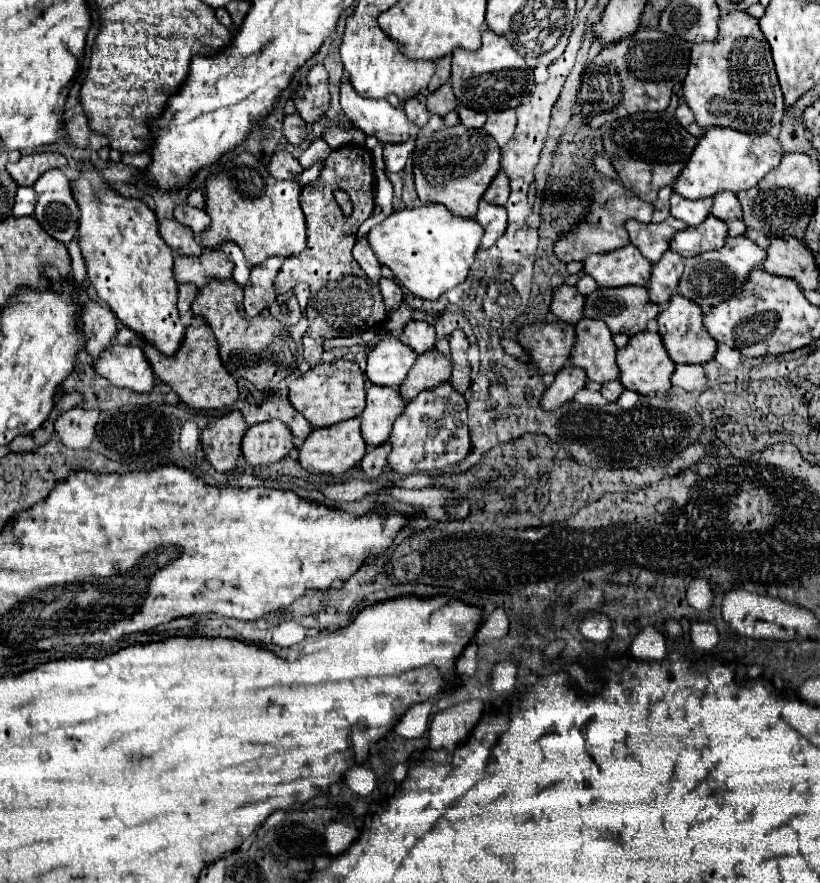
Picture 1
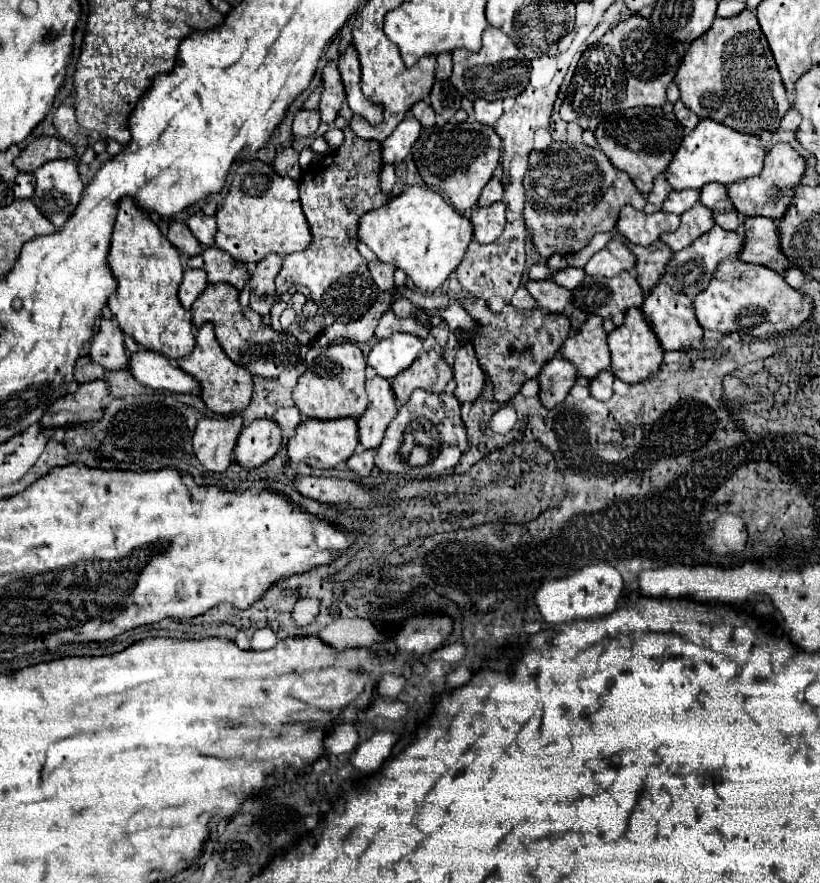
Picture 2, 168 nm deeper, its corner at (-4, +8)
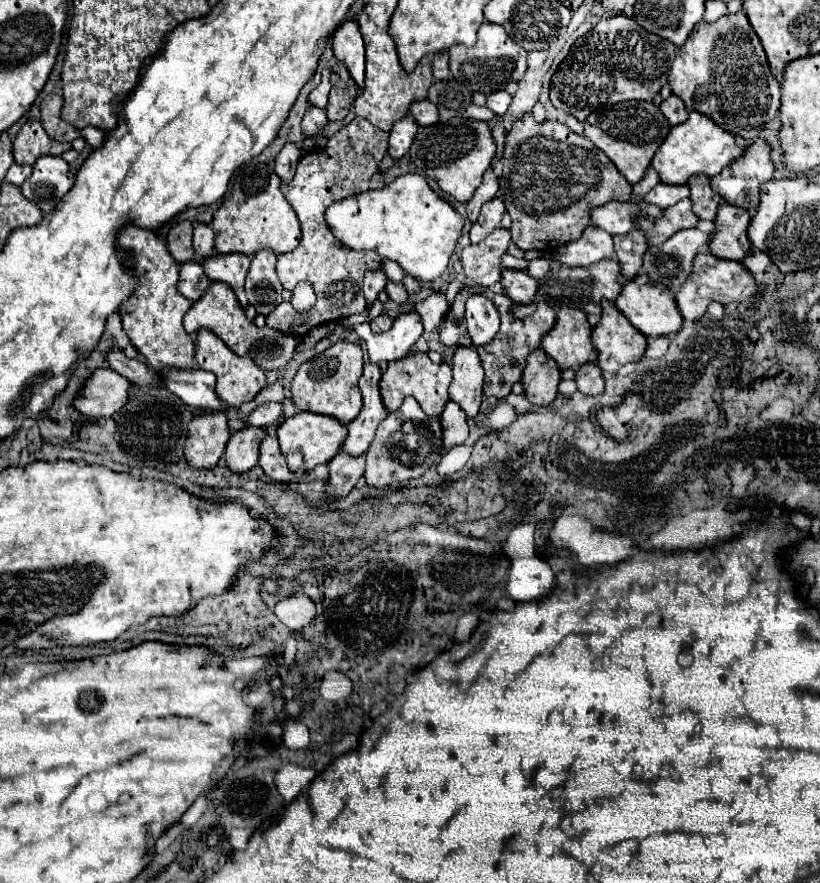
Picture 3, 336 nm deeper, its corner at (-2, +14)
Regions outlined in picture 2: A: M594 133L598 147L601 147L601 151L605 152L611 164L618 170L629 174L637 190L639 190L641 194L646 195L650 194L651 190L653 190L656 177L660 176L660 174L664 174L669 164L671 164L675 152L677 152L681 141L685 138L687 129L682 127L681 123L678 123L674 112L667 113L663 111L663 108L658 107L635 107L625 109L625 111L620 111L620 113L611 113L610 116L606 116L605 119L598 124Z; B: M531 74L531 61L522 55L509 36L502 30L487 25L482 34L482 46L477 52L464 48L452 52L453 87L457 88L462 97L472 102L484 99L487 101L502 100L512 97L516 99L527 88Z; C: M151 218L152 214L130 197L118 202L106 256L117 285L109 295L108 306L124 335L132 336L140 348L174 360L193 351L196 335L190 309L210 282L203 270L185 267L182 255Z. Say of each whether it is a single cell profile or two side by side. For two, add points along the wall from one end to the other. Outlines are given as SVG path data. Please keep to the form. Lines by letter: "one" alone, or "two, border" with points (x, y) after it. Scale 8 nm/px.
A: one
B: one
C: two, border (185, 267), (178, 286), (177, 296), (180, 303), (189, 310)

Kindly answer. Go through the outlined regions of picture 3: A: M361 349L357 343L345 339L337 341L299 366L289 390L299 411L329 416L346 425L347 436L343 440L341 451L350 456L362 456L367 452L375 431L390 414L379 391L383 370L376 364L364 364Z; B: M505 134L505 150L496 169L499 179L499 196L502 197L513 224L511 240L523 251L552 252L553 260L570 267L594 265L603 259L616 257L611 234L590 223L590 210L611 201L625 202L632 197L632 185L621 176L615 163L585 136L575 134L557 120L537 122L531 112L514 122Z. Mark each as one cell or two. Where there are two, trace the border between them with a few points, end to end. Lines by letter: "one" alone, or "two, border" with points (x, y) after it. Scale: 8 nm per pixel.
A: two, border (364, 364), (357, 382), (361, 392), (360, 410), (348, 425)
B: two, border (590, 224), (574, 240), (563, 242), (552, 252)

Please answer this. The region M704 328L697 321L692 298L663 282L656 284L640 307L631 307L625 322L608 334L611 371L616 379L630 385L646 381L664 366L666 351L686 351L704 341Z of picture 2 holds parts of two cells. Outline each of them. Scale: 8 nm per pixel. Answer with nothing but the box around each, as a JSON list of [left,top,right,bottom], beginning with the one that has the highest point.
[[640,279,704,351],[607,307,665,385]]

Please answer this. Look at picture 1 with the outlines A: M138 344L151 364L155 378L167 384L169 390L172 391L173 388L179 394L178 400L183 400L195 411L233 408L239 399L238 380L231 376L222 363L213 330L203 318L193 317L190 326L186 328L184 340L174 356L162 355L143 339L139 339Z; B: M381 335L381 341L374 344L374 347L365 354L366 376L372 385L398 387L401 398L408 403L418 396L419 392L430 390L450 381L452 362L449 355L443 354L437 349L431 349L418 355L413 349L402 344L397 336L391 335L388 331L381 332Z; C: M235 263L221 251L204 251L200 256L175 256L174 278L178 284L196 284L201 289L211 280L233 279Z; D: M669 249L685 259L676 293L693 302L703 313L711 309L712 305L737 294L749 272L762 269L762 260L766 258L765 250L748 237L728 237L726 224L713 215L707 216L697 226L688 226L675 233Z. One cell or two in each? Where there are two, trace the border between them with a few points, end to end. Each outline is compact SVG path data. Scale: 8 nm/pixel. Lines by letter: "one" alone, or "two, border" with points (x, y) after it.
A: one
B: two, border (418, 355), (408, 371), (398, 386)
C: one
D: two, border (727, 236), (720, 248), (708, 249), (685, 259)

